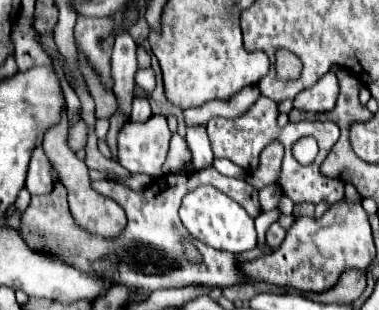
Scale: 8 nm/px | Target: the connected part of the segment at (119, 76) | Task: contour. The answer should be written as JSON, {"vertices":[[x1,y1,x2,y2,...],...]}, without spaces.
{"vertices":[[127,32,115,36,113,56,111,56,111,78,113,78,113,94,119,102,119,112,123,114,125,122,129,122,131,100,135,96,135,72,137,72,137,44]]}

